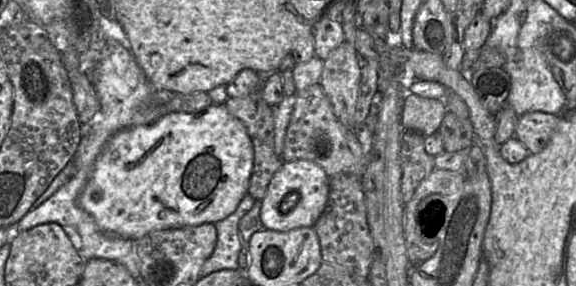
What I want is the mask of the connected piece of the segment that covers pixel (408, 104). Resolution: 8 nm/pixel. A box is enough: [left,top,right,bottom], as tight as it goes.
[402,90,447,137]

